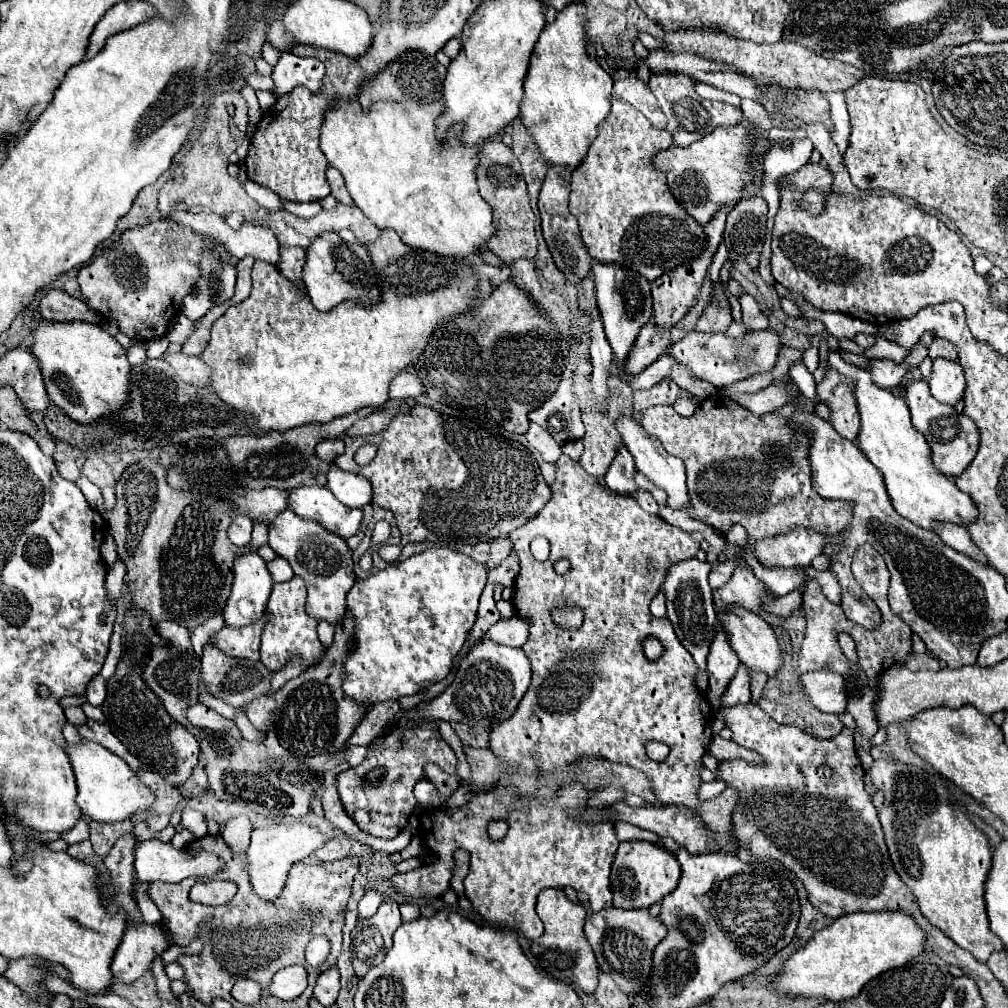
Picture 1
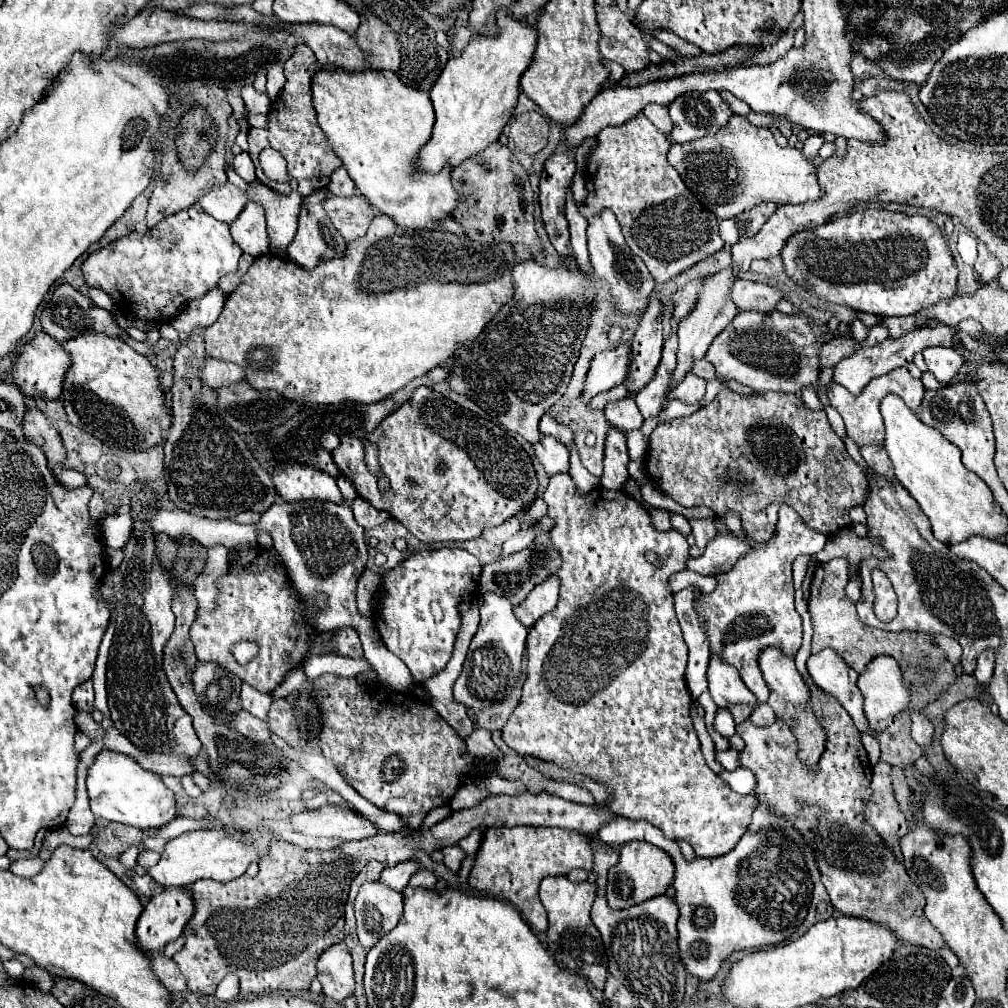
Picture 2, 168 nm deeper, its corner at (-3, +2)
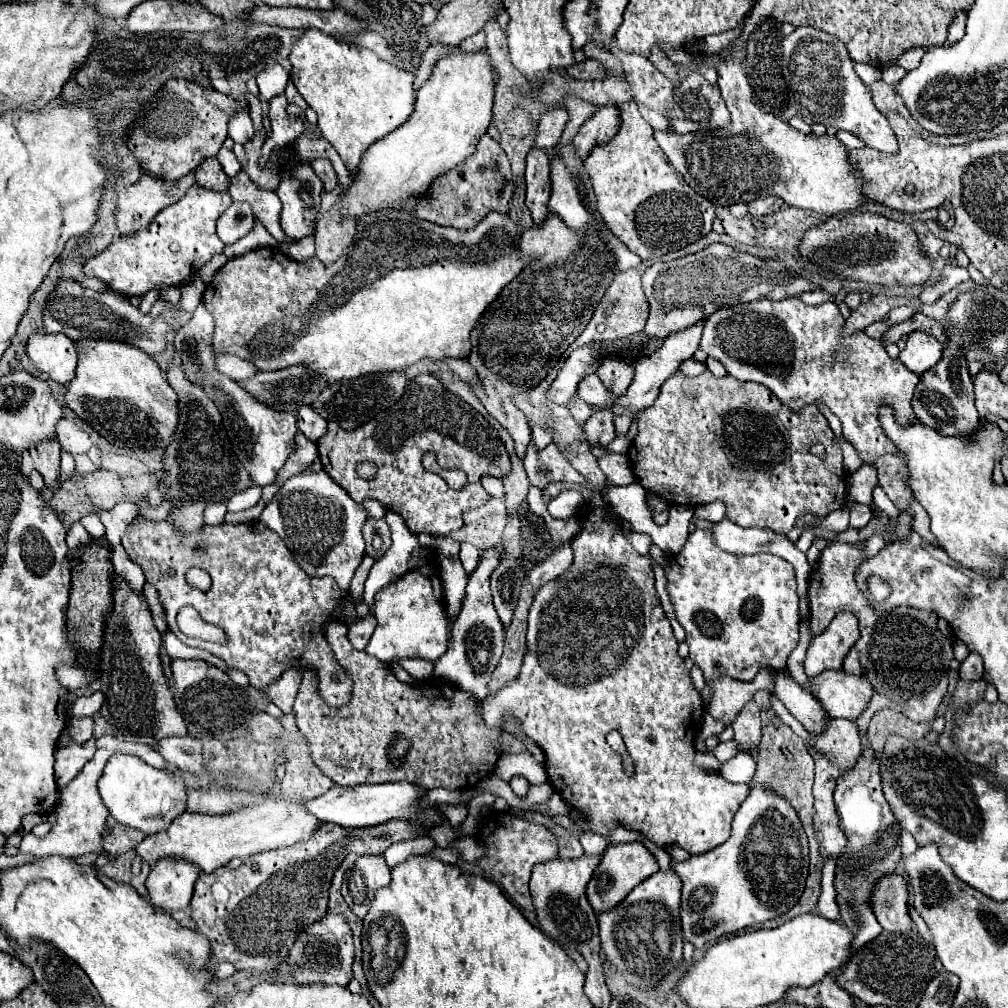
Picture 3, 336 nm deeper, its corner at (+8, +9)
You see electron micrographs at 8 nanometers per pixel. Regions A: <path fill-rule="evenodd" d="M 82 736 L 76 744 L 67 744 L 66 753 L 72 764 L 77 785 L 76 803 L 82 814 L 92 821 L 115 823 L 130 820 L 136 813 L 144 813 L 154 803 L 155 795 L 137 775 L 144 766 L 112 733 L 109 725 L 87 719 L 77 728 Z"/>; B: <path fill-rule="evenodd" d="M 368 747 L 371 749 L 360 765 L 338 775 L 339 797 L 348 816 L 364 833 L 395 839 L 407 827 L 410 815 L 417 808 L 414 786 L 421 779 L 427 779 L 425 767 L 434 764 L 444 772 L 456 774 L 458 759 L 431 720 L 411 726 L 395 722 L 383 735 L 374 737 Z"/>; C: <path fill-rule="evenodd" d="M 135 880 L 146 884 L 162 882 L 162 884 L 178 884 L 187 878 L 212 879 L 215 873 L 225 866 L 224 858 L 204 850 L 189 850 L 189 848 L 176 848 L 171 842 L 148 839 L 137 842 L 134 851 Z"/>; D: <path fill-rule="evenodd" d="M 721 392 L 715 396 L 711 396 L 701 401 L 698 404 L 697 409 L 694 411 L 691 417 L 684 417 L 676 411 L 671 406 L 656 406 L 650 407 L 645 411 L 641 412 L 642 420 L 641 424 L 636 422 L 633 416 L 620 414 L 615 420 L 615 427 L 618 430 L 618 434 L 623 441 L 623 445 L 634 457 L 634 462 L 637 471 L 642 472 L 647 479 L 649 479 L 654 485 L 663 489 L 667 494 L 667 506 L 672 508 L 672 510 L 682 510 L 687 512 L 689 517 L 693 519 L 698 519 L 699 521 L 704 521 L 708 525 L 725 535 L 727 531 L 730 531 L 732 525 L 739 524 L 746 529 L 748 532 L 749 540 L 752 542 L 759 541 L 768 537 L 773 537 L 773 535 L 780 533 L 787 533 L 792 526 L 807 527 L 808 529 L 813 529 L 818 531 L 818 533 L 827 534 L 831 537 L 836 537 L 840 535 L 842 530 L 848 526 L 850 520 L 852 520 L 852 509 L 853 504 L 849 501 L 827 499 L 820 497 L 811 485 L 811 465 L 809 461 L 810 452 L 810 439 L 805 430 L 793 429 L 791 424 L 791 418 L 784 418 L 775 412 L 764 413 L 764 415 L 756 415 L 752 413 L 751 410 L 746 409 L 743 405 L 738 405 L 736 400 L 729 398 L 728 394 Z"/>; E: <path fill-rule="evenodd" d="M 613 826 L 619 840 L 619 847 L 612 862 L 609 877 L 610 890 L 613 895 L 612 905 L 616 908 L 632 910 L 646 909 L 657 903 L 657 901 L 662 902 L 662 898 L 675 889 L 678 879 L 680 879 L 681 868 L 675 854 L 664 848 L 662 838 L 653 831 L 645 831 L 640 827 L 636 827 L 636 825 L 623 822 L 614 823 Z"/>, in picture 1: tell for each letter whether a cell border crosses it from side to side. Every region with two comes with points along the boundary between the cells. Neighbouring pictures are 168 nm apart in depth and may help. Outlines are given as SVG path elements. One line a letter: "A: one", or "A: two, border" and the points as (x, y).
A: two, border (83, 740), (90, 740), (101, 744), (117, 754), (136, 773)
B: one
C: one
D: two, border (641, 424), (668, 452), (677, 456), (683, 462), (686, 474), (688, 512)
E: two, border (619, 842), (634, 839), (647, 840), (663, 848)

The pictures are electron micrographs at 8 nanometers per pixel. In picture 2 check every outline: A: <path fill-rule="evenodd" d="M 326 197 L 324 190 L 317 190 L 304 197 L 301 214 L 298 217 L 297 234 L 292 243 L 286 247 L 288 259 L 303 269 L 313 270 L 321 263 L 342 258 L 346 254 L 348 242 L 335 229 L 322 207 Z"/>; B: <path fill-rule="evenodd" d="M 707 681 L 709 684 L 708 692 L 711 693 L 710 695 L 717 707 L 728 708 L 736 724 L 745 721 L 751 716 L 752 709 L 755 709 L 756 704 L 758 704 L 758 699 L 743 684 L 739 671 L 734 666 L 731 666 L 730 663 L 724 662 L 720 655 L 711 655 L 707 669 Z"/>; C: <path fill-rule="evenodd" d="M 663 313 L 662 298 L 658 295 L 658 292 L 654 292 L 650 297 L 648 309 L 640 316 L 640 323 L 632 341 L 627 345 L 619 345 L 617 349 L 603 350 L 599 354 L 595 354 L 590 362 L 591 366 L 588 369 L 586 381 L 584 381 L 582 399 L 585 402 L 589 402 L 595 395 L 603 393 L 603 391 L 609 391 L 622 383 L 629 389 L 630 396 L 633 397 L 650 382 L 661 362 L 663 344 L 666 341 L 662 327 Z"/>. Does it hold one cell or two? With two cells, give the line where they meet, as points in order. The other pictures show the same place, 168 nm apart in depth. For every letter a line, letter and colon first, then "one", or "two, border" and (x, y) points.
A: one
B: two, border (755, 705), (750, 703), (734, 703), (727, 707)
C: two, border (630, 342), (631, 360), (628, 367), (628, 375), (624, 382)

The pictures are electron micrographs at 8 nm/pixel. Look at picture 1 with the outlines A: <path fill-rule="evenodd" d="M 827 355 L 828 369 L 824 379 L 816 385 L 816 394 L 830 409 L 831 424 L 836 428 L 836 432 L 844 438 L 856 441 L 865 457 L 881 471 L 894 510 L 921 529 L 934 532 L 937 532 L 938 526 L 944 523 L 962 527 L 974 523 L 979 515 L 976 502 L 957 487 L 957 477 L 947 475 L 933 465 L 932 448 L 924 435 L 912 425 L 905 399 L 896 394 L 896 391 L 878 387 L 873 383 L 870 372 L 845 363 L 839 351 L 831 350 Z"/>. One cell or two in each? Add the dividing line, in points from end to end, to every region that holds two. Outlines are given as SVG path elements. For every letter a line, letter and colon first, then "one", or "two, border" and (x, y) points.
A: two, border (828, 368), (835, 368), (854, 384), (853, 392), (860, 419), (856, 440)

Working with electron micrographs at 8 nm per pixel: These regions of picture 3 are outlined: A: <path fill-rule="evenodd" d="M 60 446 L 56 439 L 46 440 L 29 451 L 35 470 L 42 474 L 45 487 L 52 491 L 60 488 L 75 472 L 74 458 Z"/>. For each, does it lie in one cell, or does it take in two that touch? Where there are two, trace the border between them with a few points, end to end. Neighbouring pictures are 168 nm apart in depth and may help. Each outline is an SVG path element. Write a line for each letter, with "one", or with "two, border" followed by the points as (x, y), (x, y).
A: two, border (61, 450), (59, 453), (59, 479), (62, 482)

